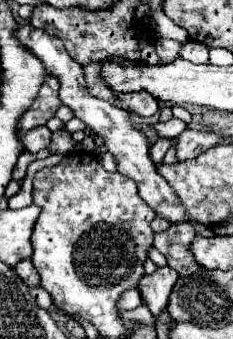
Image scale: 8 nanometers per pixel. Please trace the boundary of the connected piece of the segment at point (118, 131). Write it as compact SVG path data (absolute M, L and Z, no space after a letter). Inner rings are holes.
M31 24L21 26L21 28L17 30L17 38L19 38L19 42L21 42L25 48L29 48L29 50L45 64L45 68L47 68L49 74L53 74L53 76L59 78L59 84L61 84L61 88L59 88L59 98L61 98L61 102L63 102L65 106L69 106L69 108L73 110L73 114L75 114L79 120L83 120L97 136L103 136L103 138L105 138L107 150L109 150L109 152L117 158L117 162L119 162L119 172L121 172L123 176L131 176L131 178L137 182L139 196L155 210L155 214L161 216L161 218L165 218L165 220L169 220L171 224L187 222L187 224L191 224L191 226L195 228L195 234L199 234L199 236L205 236L205 238L215 236L210 227L207 228L207 226L203 226L203 224L199 224L199 222L189 220L187 210L183 208L183 204L181 204L179 198L175 196L173 188L167 184L167 180L165 180L163 176L157 174L157 168L153 166L153 162L151 162L151 158L149 158L147 138L145 138L143 132L139 132L139 130L133 128L133 124L131 124L131 114L125 112L125 110L121 110L121 108L115 108L115 106L111 106L109 102L99 100L99 98L95 98L95 96L89 94L89 90L87 90L87 86L85 86L83 68L81 68L79 64L75 64L75 60L71 60L71 56L67 54L63 42L61 42L59 38L55 38L55 36L49 36L49 34L45 34L45 32L33 28Z

